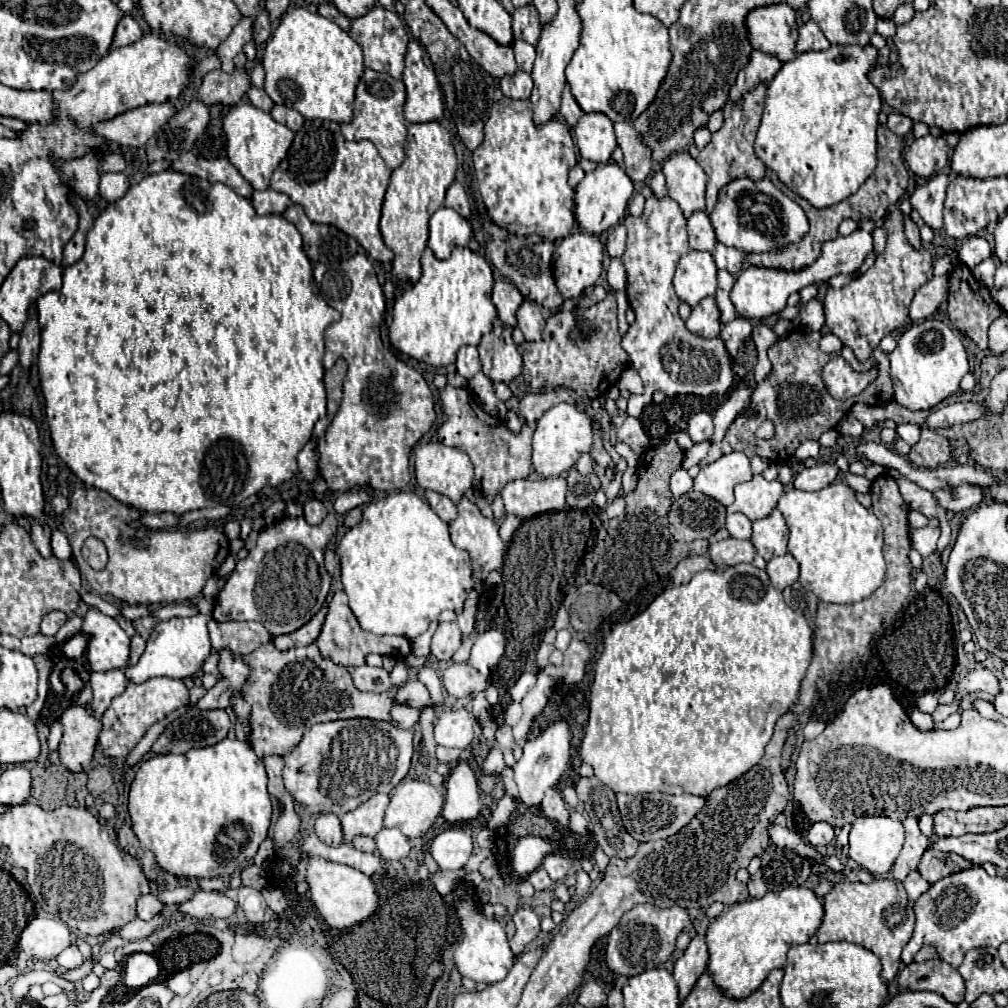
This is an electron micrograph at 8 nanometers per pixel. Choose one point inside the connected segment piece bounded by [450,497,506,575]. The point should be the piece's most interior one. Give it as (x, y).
(479, 535)

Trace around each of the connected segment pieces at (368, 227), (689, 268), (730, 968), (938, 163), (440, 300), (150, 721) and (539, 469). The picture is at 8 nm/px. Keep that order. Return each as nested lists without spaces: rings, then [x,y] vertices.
[[[314,119],[306,121],[296,133],[286,161],[288,169],[284,171],[284,165],[280,165],[272,175],[270,187],[274,191],[286,193],[314,223],[334,225],[354,237],[372,259],[380,263],[390,263],[394,259],[378,225],[390,181],[390,167],[370,141],[346,141],[336,121]]]
[[[688,251],[680,257],[674,275],[676,295],[690,307],[716,291],[716,263],[708,251]]]
[[[788,887],[780,893],[766,893],[762,899],[734,903],[728,913],[716,917],[706,931],[710,951],[708,971],[726,995],[742,999],[756,991],[772,969],[786,965],[786,951],[792,945],[808,943],[818,931],[824,915],[822,899],[808,887]]]
[[[926,135],[926,137],[914,139],[914,143],[904,153],[904,159],[912,173],[916,173],[918,177],[930,179],[948,165],[948,145],[944,137]]]
[[[430,247],[424,249],[422,255],[422,277],[410,289],[406,289],[394,305],[392,322],[389,326],[389,339],[393,348],[408,357],[424,361],[432,367],[444,367],[454,363],[456,351],[462,345],[478,345],[484,333],[492,331],[492,323],[496,319],[496,307],[492,303],[492,267],[480,255],[474,253],[470,247],[454,247],[448,259],[436,259]]]
[[[154,677],[144,683],[130,683],[126,691],[112,699],[112,705],[102,715],[102,733],[100,733],[100,747],[106,757],[122,759],[134,745],[144,737],[144,733],[156,723],[162,721],[168,713],[176,711],[178,707],[188,703],[188,689],[180,679],[170,677]]]
[[[558,403],[550,411],[546,411],[538,421],[532,437],[532,463],[536,467],[536,473],[540,477],[558,477],[566,473],[572,465],[576,465],[582,453],[592,451],[592,433],[598,425],[600,423],[586,411],[580,411],[570,403]]]

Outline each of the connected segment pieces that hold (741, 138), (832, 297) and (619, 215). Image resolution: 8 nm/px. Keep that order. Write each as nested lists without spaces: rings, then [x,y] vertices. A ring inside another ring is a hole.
[[[766,81],[754,85],[750,91],[742,95],[738,103],[728,101],[726,107],[722,109],[724,113],[724,125],[712,133],[710,143],[700,151],[698,163],[708,175],[708,185],[706,185],[706,213],[712,211],[718,191],[732,179],[738,177],[750,177],[750,179],[762,179],[766,165],[754,155],[754,137],[762,119],[762,107],[764,107],[764,95],[766,95]]]
[[[894,205],[890,207],[884,225],[888,233],[886,251],[876,257],[876,263],[856,277],[850,285],[842,289],[828,287],[824,299],[824,313],[828,329],[840,337],[844,347],[850,347],[856,359],[862,363],[870,357],[870,353],[878,347],[880,339],[890,335],[900,327],[910,325],[910,303],[920,285],[932,279],[932,255],[928,249],[916,249],[908,243],[902,227],[902,213]]]
[[[604,163],[598,165],[592,173],[586,173],[584,181],[578,185],[576,189],[576,221],[592,235],[600,235],[602,231],[618,225],[624,219],[626,213],[626,205],[628,199],[634,193],[634,183],[632,179],[626,175],[624,167],[620,167],[618,163]]]

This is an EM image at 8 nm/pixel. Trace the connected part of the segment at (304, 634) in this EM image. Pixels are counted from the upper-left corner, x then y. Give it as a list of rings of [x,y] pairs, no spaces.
[[[322,607],[314,619],[310,619],[310,623],[302,625],[298,631],[292,631],[292,633],[286,633],[286,635],[280,635],[274,643],[278,649],[290,649],[290,647],[296,647],[296,645],[310,645],[318,639],[320,635],[320,629],[322,629],[322,623],[324,623],[324,617],[326,617],[326,607]]]

